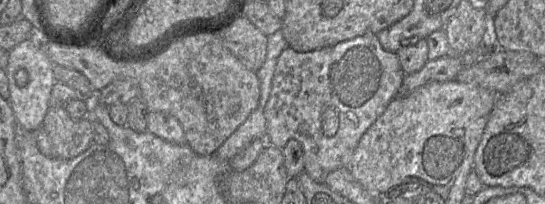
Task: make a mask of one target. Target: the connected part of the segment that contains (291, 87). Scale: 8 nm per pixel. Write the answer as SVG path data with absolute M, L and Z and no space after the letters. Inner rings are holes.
M364 34L308 52L297 52L287 46L278 57L271 92L263 109L266 119L265 139L280 149L290 139L297 140L303 148L304 172L314 181L324 183L330 172L348 167L362 135L384 112L390 101L399 95L404 76L397 53L385 50L377 34ZM327 108L334 109L339 119L338 130L331 137L324 135L322 130L321 117Z

